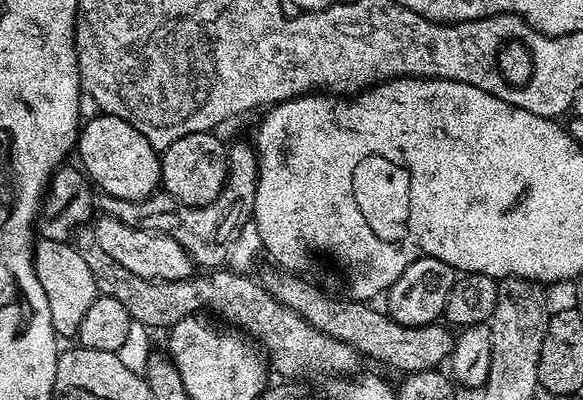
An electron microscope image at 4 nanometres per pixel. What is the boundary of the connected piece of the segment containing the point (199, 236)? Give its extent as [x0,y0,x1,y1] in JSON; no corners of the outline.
[96,142,258,268]

